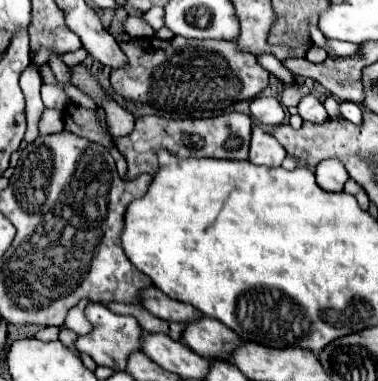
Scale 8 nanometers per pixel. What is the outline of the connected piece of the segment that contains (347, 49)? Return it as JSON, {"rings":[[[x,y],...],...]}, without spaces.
{"rings":[[[328,40],[328,50],[332,50],[336,56],[354,56],[354,52],[358,50],[356,44],[348,44],[348,42],[338,42],[338,40]]]}

